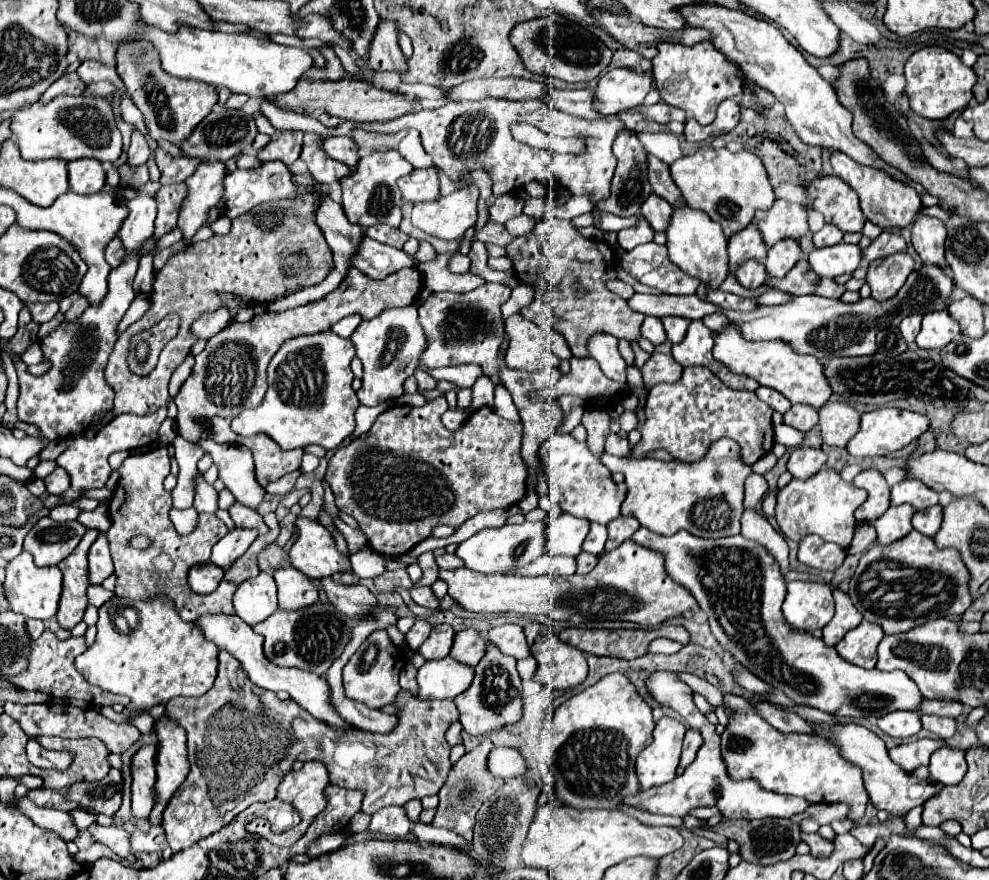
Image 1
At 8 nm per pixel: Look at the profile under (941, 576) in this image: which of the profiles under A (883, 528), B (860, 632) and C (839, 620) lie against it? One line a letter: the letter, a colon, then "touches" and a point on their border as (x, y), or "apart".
A: touches (894, 540)
B: touches (876, 623)
C: touches (855, 605)

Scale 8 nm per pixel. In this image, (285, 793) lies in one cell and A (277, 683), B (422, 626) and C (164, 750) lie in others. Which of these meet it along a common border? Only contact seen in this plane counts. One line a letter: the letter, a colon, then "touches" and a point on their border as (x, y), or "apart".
A: apart
B: apart
C: apart

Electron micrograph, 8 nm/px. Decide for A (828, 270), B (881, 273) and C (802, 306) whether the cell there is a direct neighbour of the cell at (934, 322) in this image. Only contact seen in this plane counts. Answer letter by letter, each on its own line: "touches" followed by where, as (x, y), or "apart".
A: apart
B: apart
C: touches (934, 311)

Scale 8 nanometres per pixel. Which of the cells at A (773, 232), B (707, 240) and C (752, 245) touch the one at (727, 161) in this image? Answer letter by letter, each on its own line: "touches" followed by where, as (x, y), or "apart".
A: touches (763, 209)
B: touches (709, 216)
C: touches (742, 230)

